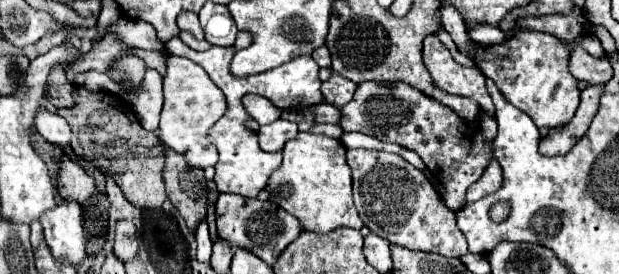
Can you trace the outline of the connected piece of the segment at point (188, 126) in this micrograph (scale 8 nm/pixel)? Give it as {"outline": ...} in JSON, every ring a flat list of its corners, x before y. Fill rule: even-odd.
{"outline":[[167,56,167,74,163,78,165,104,161,112,159,138,165,146,173,148,193,168,205,170,207,166,217,164,217,148,209,138,211,126,225,114,227,104,223,92,207,78,207,72,195,62,181,56]]}

